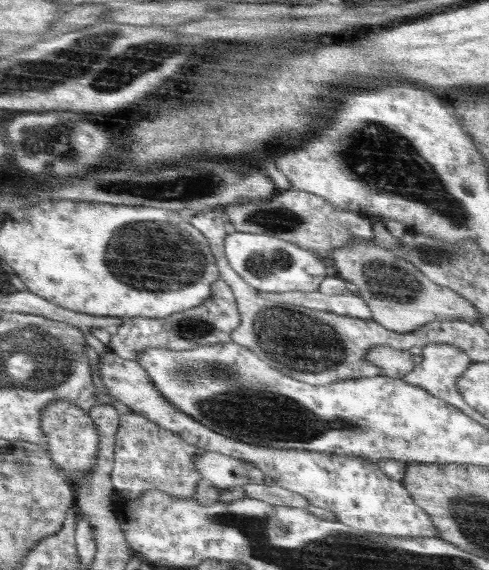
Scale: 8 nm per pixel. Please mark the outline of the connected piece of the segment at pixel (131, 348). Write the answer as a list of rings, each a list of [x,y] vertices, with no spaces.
[[[220,279],[211,286],[210,292],[211,295],[207,301],[199,306],[173,313],[165,318],[124,317],[121,325],[112,331],[108,350],[122,360],[135,361],[139,352],[143,352],[147,348],[193,350],[199,346],[229,342],[231,340],[230,334],[240,324],[235,295],[230,287]]]

